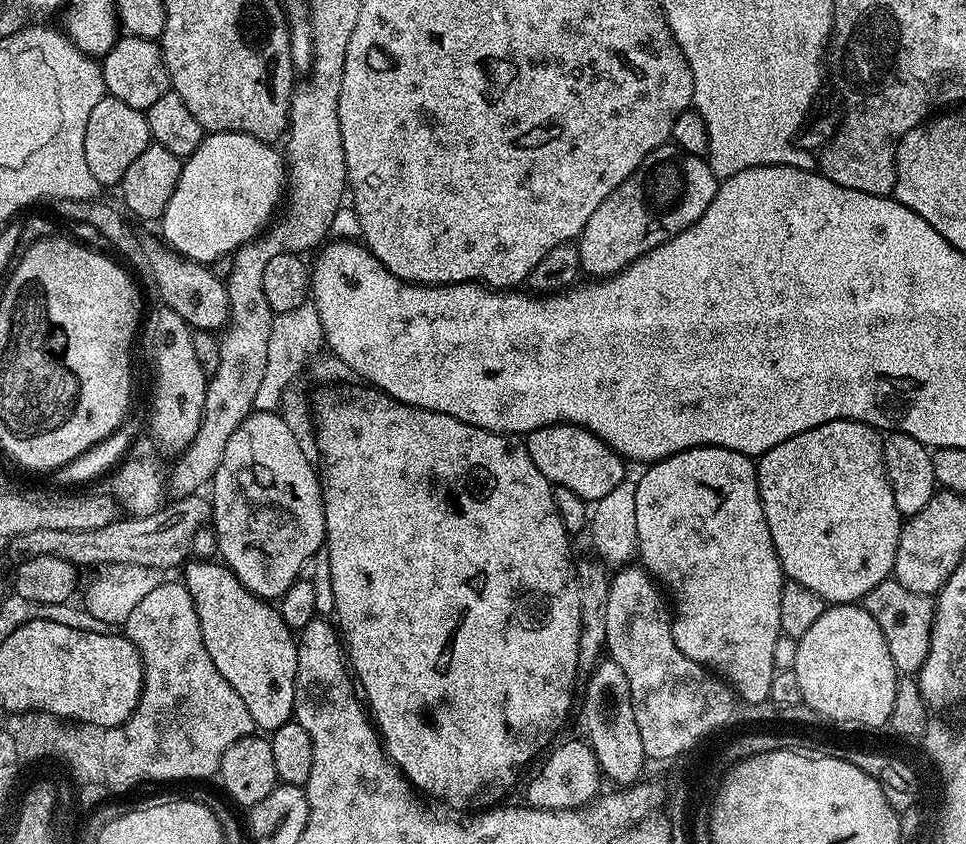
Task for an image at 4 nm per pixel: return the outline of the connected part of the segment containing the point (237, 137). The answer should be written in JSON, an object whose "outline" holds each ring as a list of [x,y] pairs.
{"outline":[[[241,132],[205,135],[198,150],[183,161],[178,186],[158,221],[159,235],[165,241],[224,240],[229,250],[241,248],[269,227],[285,192],[286,160],[281,149]]]}

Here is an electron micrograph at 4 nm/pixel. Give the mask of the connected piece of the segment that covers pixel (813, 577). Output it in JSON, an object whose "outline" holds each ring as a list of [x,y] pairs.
{"outline":[[[857,420],[826,422],[814,430],[794,434],[794,438],[786,438],[786,442],[778,442],[778,446],[774,446],[759,457],[755,461],[755,465],[762,510],[766,514],[766,526],[770,526],[770,538],[774,542],[774,550],[780,559],[780,569],[787,579],[802,582],[802,586],[814,590],[814,594],[821,596],[829,605],[834,605],[863,601],[865,594],[874,590],[874,586],[878,586],[878,582],[889,579],[893,575],[892,567],[896,561],[902,517],[898,506],[894,506],[894,490],[888,481],[888,471],[884,468],[884,440],[877,429]]]}

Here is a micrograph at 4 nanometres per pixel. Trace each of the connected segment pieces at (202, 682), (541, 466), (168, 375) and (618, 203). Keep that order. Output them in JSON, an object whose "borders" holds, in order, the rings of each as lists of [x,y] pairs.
{"borders":[[[[170,578],[165,579],[163,583],[154,587],[154,590],[151,590],[150,594],[138,603],[138,606],[134,607],[122,625],[122,632],[138,650],[140,661],[144,667],[144,681],[140,691],[140,701],[134,714],[130,714],[130,718],[125,724],[118,725],[120,732],[112,733],[112,743],[106,746],[108,780],[112,780],[112,784],[122,784],[131,789],[135,784],[142,783],[143,780],[204,780],[207,776],[215,777],[220,771],[222,754],[226,754],[226,750],[230,750],[230,746],[234,746],[234,742],[253,735],[254,725],[250,718],[250,710],[246,710],[246,702],[242,702],[242,698],[238,698],[238,690],[234,690],[234,686],[230,686],[230,682],[226,682],[226,678],[222,678],[222,674],[218,674],[218,666],[214,666],[210,654],[206,654],[198,614],[194,610],[194,602],[190,598],[187,587],[183,583],[175,584]]],[[[551,424],[527,433],[528,453],[549,484],[574,490],[585,502],[606,498],[626,478],[626,461],[602,438],[577,424]]],[[[161,307],[160,313],[156,316],[156,321],[152,324],[152,332],[156,335],[156,393],[152,396],[152,416],[150,412],[150,428],[156,435],[156,440],[160,444],[165,444],[168,448],[183,450],[192,443],[196,437],[196,431],[202,418],[204,409],[204,390],[206,378],[202,374],[202,366],[198,366],[198,358],[194,358],[194,346],[192,345],[192,332],[181,316],[176,316],[174,310]]],[[[671,143],[655,148],[590,214],[590,222],[578,237],[581,273],[588,278],[616,276],[650,250],[673,240],[706,214],[717,187],[718,177],[704,156],[691,156]]]]}

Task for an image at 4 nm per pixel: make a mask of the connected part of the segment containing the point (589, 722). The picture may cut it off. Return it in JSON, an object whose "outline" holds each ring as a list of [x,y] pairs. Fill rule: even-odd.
{"outline":[[[610,658],[601,659],[589,673],[581,720],[584,722],[587,743],[592,747],[597,767],[619,787],[629,787],[642,777],[647,765],[645,748],[634,718],[629,686],[622,668]]]}

